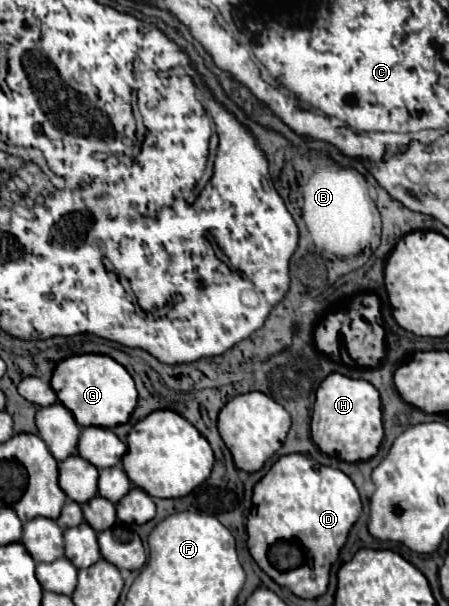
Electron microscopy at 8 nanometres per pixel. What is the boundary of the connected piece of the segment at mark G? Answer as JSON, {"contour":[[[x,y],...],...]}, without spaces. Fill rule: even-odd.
{"contour":[[[81,354],[59,362],[51,376],[51,388],[59,402],[73,412],[79,426],[113,428],[125,424],[137,402],[137,390],[129,372],[103,354]]]}

